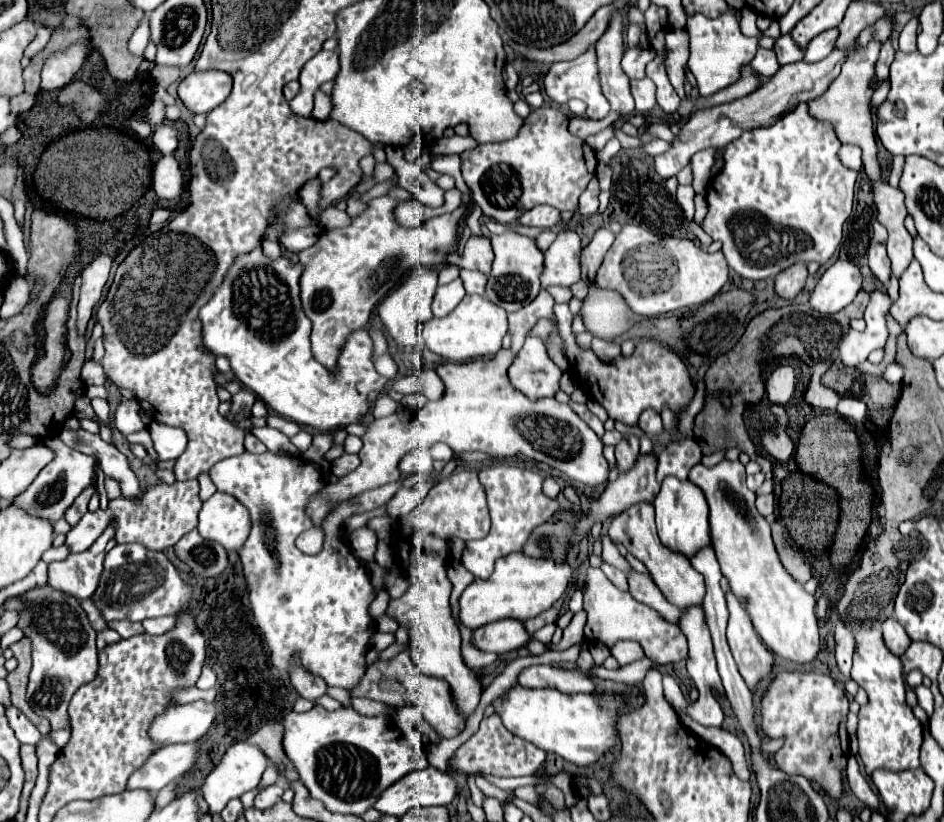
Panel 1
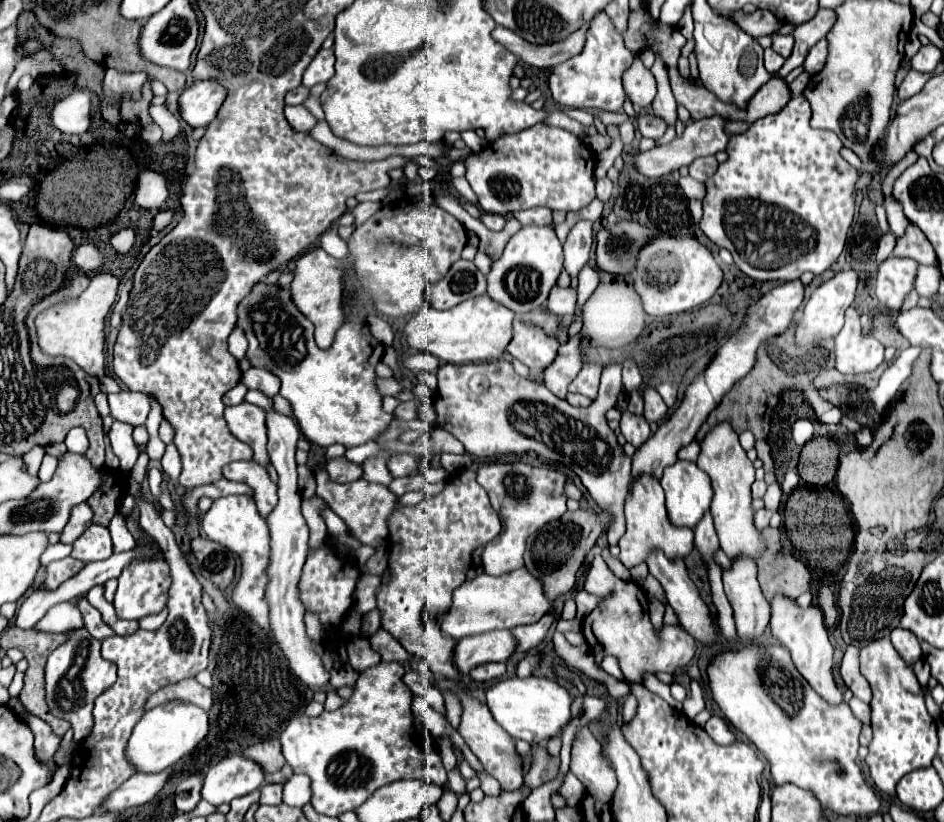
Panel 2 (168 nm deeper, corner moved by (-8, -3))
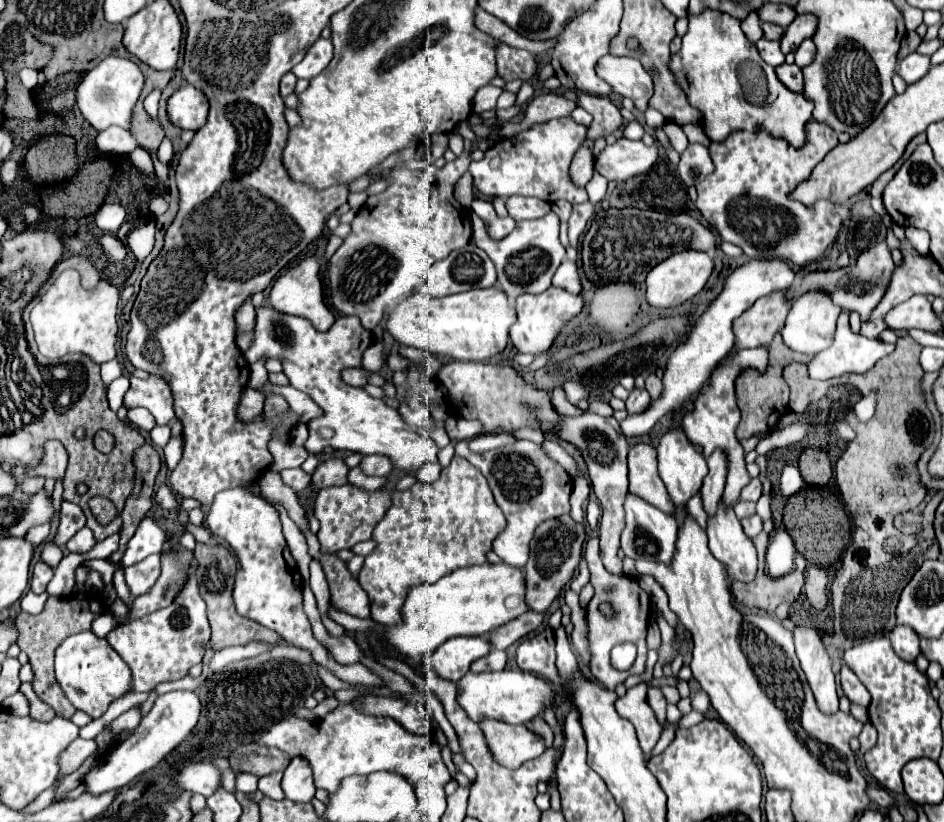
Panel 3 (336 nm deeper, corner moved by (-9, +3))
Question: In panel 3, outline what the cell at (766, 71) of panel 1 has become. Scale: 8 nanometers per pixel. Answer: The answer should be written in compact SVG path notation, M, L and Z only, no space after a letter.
M762 38L762 40L756 42L756 48L758 48L762 60L768 62L770 66L780 66L780 64L784 64L784 54L782 54L782 50L780 50L780 42L770 42L770 40Z

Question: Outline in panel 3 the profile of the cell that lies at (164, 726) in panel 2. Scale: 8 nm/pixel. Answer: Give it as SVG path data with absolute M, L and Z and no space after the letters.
M174 690L174 692L158 696L152 710L148 714L144 714L144 718L140 720L134 734L128 740L124 740L122 744L118 744L114 748L114 752L104 756L84 776L86 790L90 794L102 794L102 792L108 792L114 788L122 788L122 786L130 784L132 780L136 780L140 774L152 770L194 730L194 726L198 724L198 718L200 718L200 708L202 708L202 704L200 704L200 698L196 692Z

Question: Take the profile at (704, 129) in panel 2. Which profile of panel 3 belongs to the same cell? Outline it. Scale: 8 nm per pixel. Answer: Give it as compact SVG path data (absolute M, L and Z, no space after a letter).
M618 138L616 144L606 146L604 152L594 160L596 172L606 180L628 180L636 174L648 172L658 160L658 146L646 146L628 138Z

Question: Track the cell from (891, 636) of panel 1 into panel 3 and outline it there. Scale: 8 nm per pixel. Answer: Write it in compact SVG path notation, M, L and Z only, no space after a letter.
M896 626L892 632L890 632L890 640L892 640L892 646L894 646L894 652L906 660L906 662L914 662L920 654L920 638L918 634L908 628L908 626Z

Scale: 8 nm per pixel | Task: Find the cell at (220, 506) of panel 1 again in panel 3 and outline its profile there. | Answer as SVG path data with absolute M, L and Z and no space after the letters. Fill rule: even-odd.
M244 488L224 490L218 492L208 516L206 524L212 532L212 536L224 540L236 554L240 562L240 570L236 574L232 598L236 604L236 610L240 616L246 616L274 632L278 632L286 642L298 648L310 650L312 658L332 670L340 680L348 684L364 684L364 686L386 686L384 680L374 674L364 664L356 662L350 666L336 664L328 658L326 648L314 638L312 626L308 616L302 610L302 586L300 586L300 572L296 566L296 560L292 558L286 540L282 536L282 524L278 518L278 512L274 506L266 504L262 498L250 494ZM296 574L296 576L294 576Z

